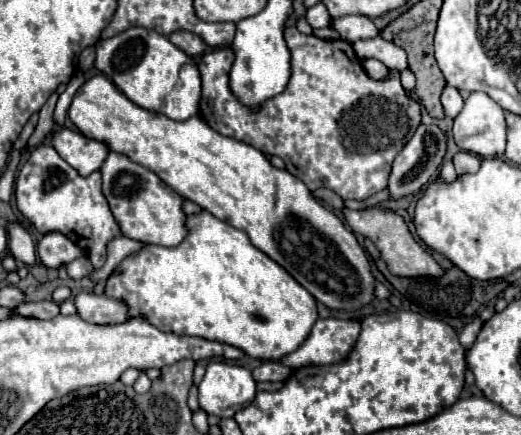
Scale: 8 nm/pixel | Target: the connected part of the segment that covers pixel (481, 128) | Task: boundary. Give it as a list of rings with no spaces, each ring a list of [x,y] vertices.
[[[471,92],[469,98],[465,100],[463,110],[455,118],[453,138],[461,150],[473,152],[481,158],[503,156],[505,152],[505,110],[495,100],[491,100],[485,92]]]

